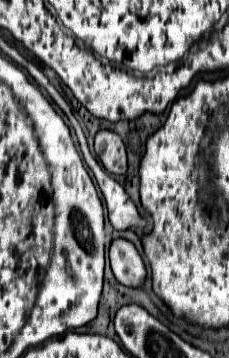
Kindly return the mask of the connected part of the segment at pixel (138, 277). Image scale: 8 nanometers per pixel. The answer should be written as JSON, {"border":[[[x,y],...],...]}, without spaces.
{"border":[[[124,238],[112,240],[110,264],[116,280],[130,288],[142,288],[146,280],[146,266],[134,244]]]}

